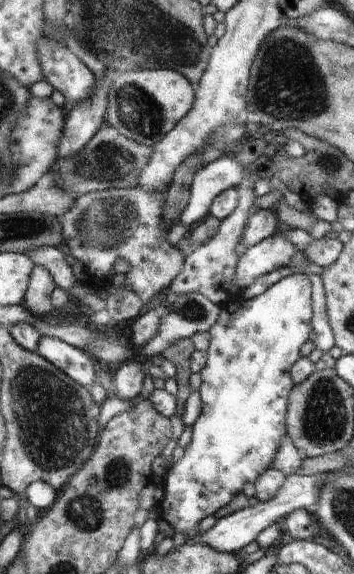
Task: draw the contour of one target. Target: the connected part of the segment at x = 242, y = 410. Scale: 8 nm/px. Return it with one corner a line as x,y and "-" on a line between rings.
295,272
290,276
284,277
279,282
276,282
265,294
261,296
255,296
255,298
241,298
240,296
234,296
229,302
221,305
219,318
217,322
211,326
208,330
209,333
209,348
207,349
206,364
201,370
202,383
200,386
199,394
202,400
202,408
197,418
197,424
193,428
193,440
191,445
186,448
185,454
182,459
179,459
172,469
165,477
165,498
161,502
161,515
166,519
177,532
182,532
187,538
194,538
197,536
195,530
197,530
197,524
211,516
221,508
225,506
233,494
237,494
243,484
247,482
253,482
265,472
267,469
271,469
276,462
277,453
280,452
281,446
284,445
286,437
288,436
288,405
290,404
290,396
292,390
296,384
292,378
292,366
296,364
300,358
305,358
305,346
309,346
309,338
313,338
313,317
316,311
313,310
313,284
309,281
308,275

